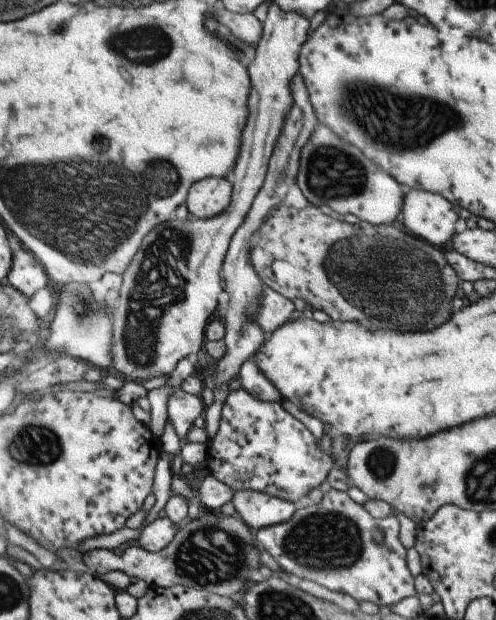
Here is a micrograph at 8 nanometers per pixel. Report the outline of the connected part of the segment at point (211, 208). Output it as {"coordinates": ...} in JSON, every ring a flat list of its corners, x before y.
{"coordinates":[[207,177,191,187,185,204,197,219,211,219,227,211,233,197,232,177]]}

